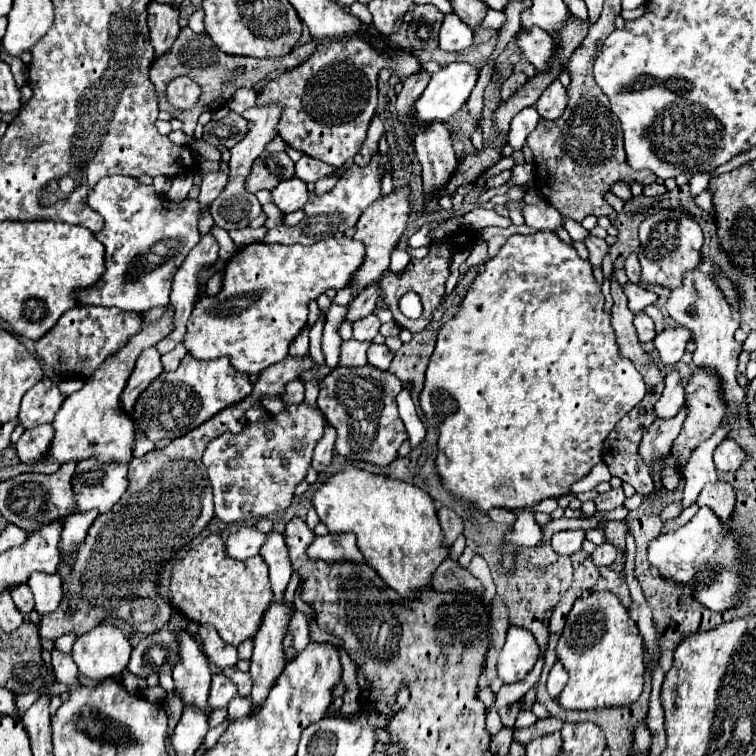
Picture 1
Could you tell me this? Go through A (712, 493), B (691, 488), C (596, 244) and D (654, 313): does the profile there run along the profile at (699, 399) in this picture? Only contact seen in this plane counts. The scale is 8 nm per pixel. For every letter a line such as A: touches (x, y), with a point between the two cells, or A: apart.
A: apart
B: touches (700, 443)
C: apart
D: apart

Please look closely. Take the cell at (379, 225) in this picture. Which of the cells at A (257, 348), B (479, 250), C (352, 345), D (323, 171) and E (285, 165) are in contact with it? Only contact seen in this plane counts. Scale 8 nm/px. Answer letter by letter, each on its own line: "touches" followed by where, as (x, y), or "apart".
A: touches (364, 258)
B: apart
C: apart
D: apart
E: apart

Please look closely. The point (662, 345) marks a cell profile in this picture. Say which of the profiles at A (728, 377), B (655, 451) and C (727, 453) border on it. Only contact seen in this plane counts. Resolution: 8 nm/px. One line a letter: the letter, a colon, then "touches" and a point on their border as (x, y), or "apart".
A: touches (687, 328)
B: apart
C: apart

